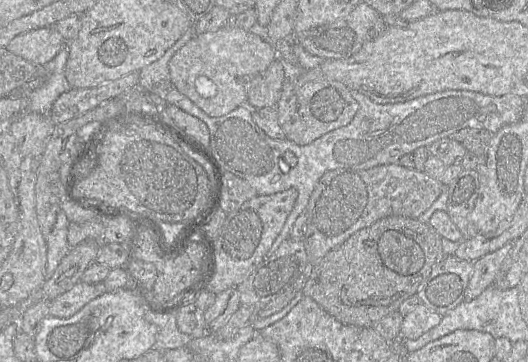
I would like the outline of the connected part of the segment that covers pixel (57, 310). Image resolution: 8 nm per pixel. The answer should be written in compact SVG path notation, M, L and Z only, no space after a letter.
M82 281L51 301L49 315L69 318L76 314L88 302L106 292L103 282L88 284Z

